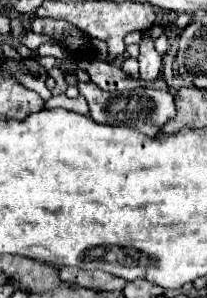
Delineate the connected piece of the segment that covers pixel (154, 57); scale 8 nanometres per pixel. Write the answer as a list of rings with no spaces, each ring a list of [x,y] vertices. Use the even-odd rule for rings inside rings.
[[[148,31],[142,33],[138,63],[140,63],[140,79],[142,81],[154,81],[154,79],[160,77],[160,73],[162,73],[162,55],[154,49],[154,39],[150,37]]]

